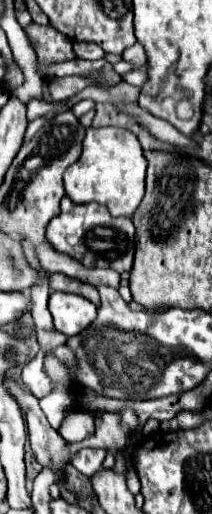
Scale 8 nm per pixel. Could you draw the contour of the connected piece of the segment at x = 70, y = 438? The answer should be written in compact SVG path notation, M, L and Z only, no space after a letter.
M71 412L63 418L63 424L57 430L67 442L81 442L95 432L95 422L89 412Z

